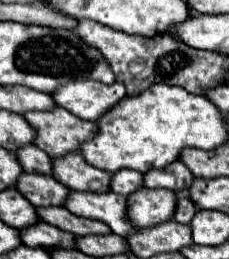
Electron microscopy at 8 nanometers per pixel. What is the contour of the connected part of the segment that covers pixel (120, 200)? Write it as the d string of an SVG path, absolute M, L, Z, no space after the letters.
M70 192L66 204L72 214L100 220L112 228L118 236L132 236L138 232L138 228L128 218L128 198L114 192Z

